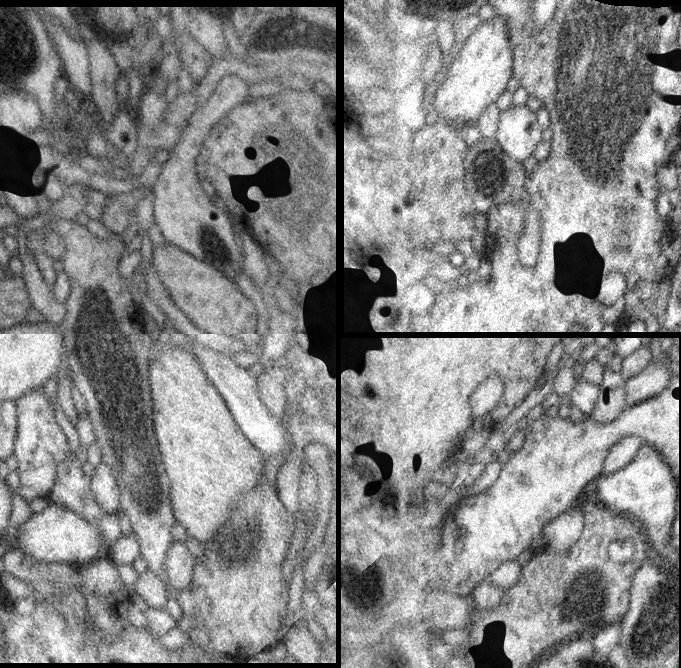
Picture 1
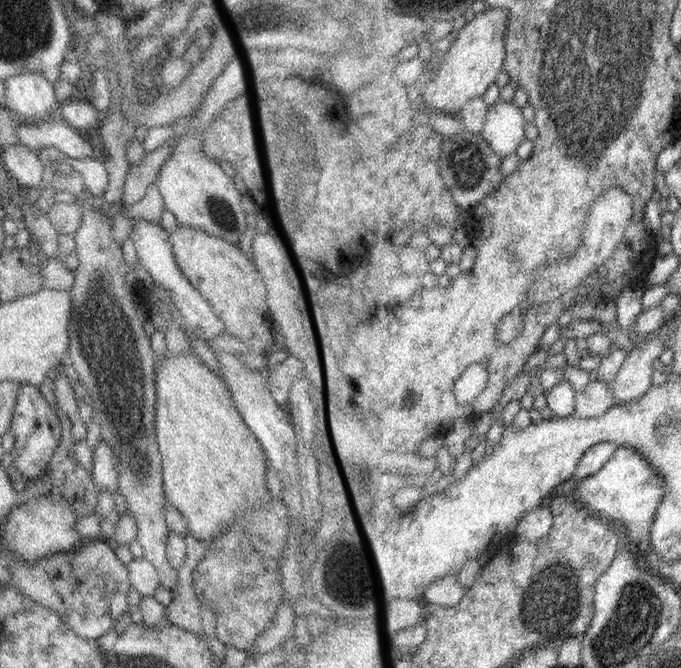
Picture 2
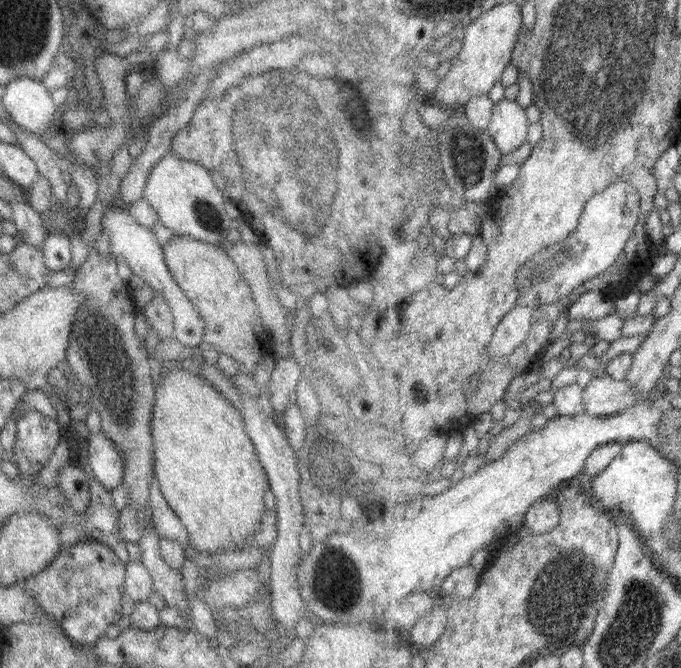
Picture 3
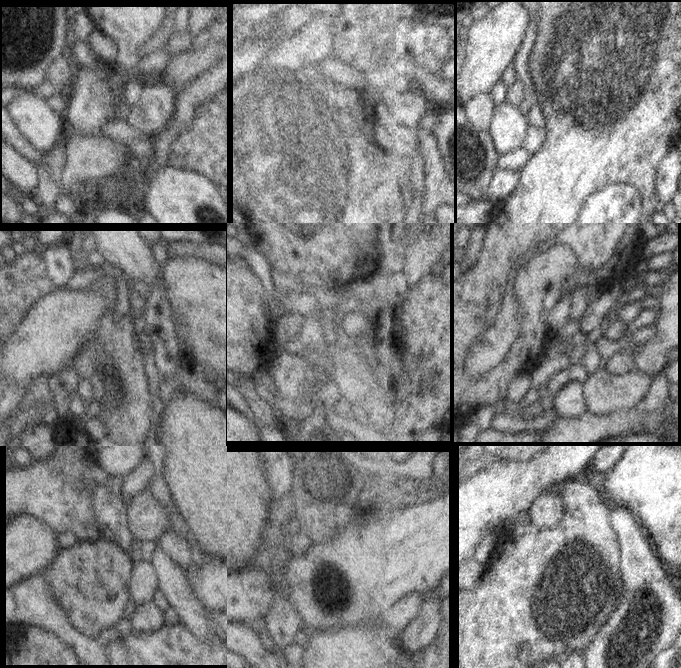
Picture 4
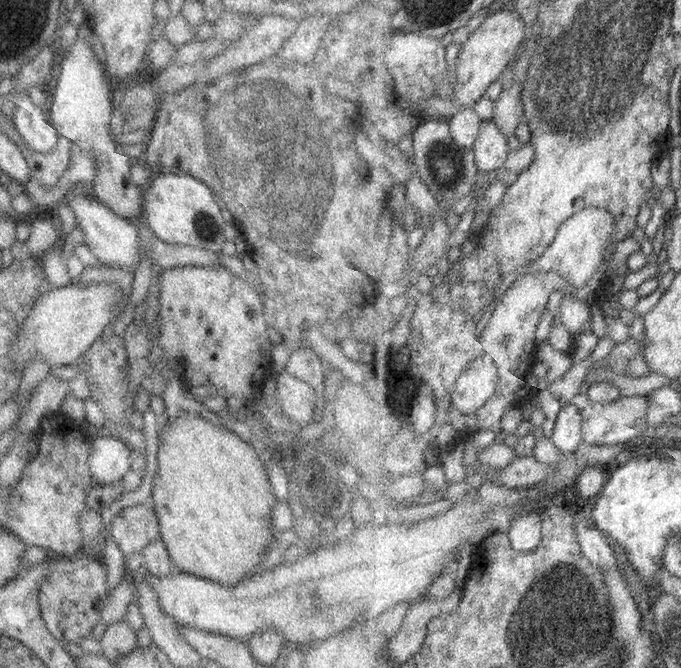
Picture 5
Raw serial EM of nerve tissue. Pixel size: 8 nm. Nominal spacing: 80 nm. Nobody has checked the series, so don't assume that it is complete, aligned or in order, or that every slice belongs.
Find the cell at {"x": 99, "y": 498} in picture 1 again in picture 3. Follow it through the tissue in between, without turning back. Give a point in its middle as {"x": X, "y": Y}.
{"x": 105, "y": 462}

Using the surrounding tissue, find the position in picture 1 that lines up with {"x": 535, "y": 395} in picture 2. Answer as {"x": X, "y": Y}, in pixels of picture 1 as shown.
{"x": 563, "y": 393}

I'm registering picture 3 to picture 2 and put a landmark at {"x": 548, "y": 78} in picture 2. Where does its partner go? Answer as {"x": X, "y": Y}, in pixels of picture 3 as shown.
{"x": 552, "y": 77}

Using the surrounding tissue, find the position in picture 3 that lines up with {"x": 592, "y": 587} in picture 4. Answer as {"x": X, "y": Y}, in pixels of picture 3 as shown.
{"x": 588, "y": 588}

